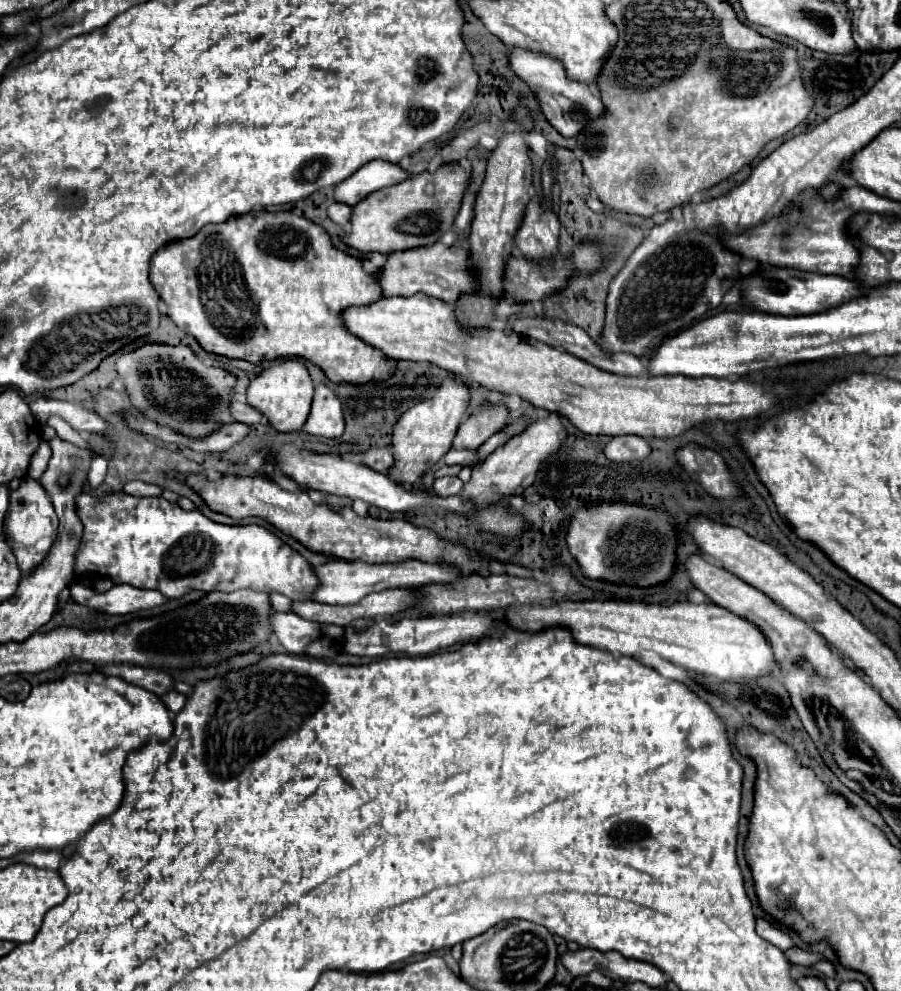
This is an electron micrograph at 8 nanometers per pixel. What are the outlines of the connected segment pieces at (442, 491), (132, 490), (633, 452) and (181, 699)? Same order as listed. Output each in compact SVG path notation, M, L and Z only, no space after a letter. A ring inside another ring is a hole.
M441 477L441 479L435 479L433 483L433 491L439 497L461 495L461 489L463 489L463 481L459 477Z
M131 481L123 487L123 491L127 495L135 495L135 497L159 497L163 493L161 487L149 485L149 483L143 483L143 481Z
M621 435L621 437L613 437L605 445L603 453L605 457L609 457L609 461L643 461L649 457L651 449L643 437Z
M169 691L169 693L165 693L165 695L159 697L159 699L163 701L163 705L165 705L171 713L179 713L181 705L185 705L185 695L181 695L181 693L177 693L177 691Z

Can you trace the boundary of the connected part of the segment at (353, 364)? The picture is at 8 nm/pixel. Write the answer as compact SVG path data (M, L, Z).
M253 211L245 217L231 217L229 221L221 223L221 225L205 225L195 237L185 239L185 241L177 241L171 243L163 249L159 249L153 259L151 259L151 285L155 287L155 291L161 295L161 299L167 305L167 313L173 319L173 323L183 329L185 333L193 335L199 345L203 347L203 351L207 353L215 353L215 355L223 355L229 359L245 359L249 363L261 363L261 361L273 361L273 359L287 359L287 357L301 357L305 361L311 361L313 365L317 365L329 381L335 383L353 383L353 385L361 385L361 383L371 383L371 381L385 381L393 369L397 369L397 361L389 359L385 353L381 353L379 349L367 345L365 341L361 341L357 335L349 333L341 313L347 307L361 307L361 305L369 305L375 303L383 297L381 293L381 285L377 281L375 275L367 273L363 267L363 261L357 257L351 257L347 253L343 253L341 249L333 247L329 235L325 233L323 227L315 225L313 221L309 221L307 217L297 217L291 211L279 211L279 213L269 213L269 211Z

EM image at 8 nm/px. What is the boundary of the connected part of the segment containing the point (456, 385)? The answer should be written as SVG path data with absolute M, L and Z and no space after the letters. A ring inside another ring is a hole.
M445 379L433 399L421 401L421 403L413 405L407 413L403 413L393 427L391 449L393 449L395 463L387 475L393 481L409 487L423 473L427 473L451 449L453 437L463 421L467 405L469 405L469 387L461 381Z

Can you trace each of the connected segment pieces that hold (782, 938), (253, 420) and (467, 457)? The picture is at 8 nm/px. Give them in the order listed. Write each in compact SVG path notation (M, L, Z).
M761 917L757 919L755 931L757 931L757 935L759 935L759 937L763 937L763 939L765 939L765 941L769 941L771 945L779 947L781 951L785 951L785 949L793 947L793 943L791 943L791 935L789 935L787 931L783 931L783 929L779 929L779 927L769 925L769 921L765 921L765 919L761 919Z
M231 399L229 413L233 415L233 421L245 423L245 425L257 425L263 421L261 415L251 405L247 405L245 401L239 401L239 399Z
M451 449L445 457L443 457L443 463L445 465L465 465L465 463L471 463L475 459L477 451L455 451Z

